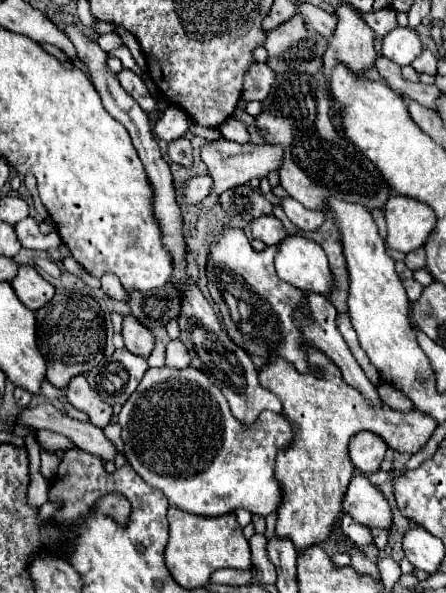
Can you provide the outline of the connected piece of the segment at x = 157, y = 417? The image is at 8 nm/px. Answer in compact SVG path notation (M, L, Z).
M158 367L146 371L138 389L124 403L118 417L130 467L148 485L164 491L170 505L208 517L232 513L240 507L248 509L252 515L268 517L276 511L276 507L280 507L282 487L276 481L274 463L276 453L286 449L292 441L292 427L280 413L262 411L256 423L252 423L252 431L248 431L248 427L240 427L240 423L236 423L236 417L230 413L222 391L202 371L194 367Z

